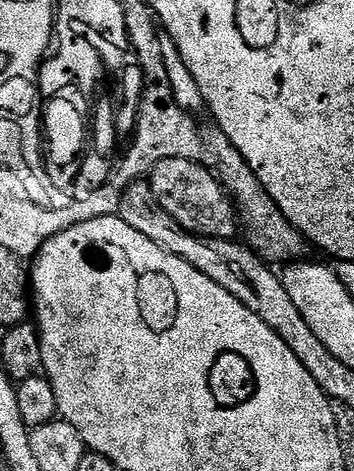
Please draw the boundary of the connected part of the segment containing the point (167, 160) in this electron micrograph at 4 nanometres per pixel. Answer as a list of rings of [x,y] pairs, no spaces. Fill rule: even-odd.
[[[165,156],[150,170],[150,183],[153,188],[154,197],[161,203],[162,210],[166,214],[170,214],[174,221],[178,222],[178,226],[186,231],[192,232],[195,236],[208,236],[210,239],[231,240],[236,236],[236,228],[238,232],[237,210],[223,185],[207,168],[190,162],[186,158]]]

